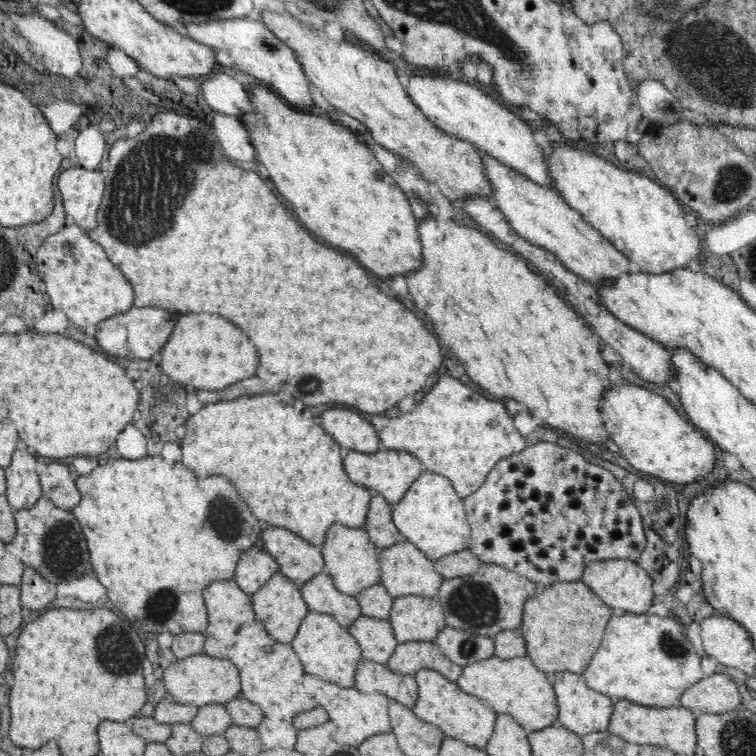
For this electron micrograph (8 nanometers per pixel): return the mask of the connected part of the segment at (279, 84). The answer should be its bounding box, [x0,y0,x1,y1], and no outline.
[185,17,315,110]

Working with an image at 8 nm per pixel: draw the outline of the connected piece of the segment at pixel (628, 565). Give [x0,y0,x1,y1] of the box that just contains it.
[582,560,657,614]

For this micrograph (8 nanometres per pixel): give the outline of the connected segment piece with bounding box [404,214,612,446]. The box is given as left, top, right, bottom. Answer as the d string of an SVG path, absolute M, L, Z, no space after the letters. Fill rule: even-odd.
M428 214L417 223L423 263L420 270L404 278L416 306L434 322L440 346L448 346L468 376L486 392L526 404L530 415L561 434L566 432L571 440L578 438L587 446L604 445L609 434L600 404L612 385L598 335L576 311L568 308L557 288L552 288L550 281L524 257L512 254L481 231L454 220L441 221Z

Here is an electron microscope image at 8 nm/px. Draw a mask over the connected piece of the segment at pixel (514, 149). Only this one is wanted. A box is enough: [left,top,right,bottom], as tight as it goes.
[405,75,555,190]

